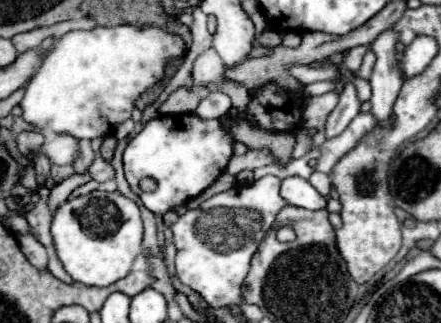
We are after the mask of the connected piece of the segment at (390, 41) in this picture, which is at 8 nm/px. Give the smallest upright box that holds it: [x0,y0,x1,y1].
[369,29,403,127]

